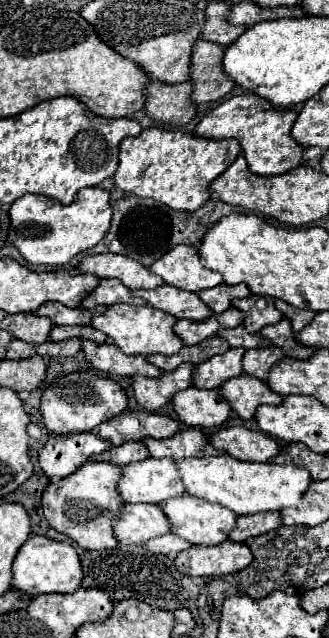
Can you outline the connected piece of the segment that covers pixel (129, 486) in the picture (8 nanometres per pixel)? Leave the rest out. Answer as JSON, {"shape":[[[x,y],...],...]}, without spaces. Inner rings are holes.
{"shape":[[[146,458],[122,468],[118,494],[124,502],[158,504],[162,500],[182,496],[184,486],[176,474],[176,462],[170,458]]]}

